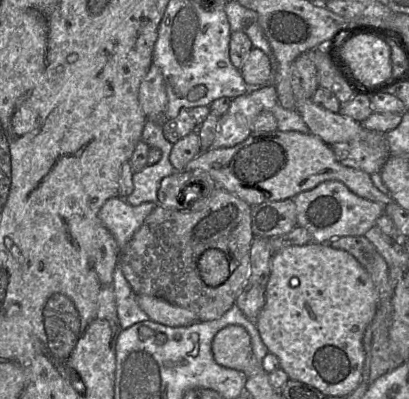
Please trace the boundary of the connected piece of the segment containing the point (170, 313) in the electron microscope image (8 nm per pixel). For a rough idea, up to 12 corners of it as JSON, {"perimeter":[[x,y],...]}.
{"perimeter":[[137,294],[149,319],[180,327],[198,322],[194,312]]}

